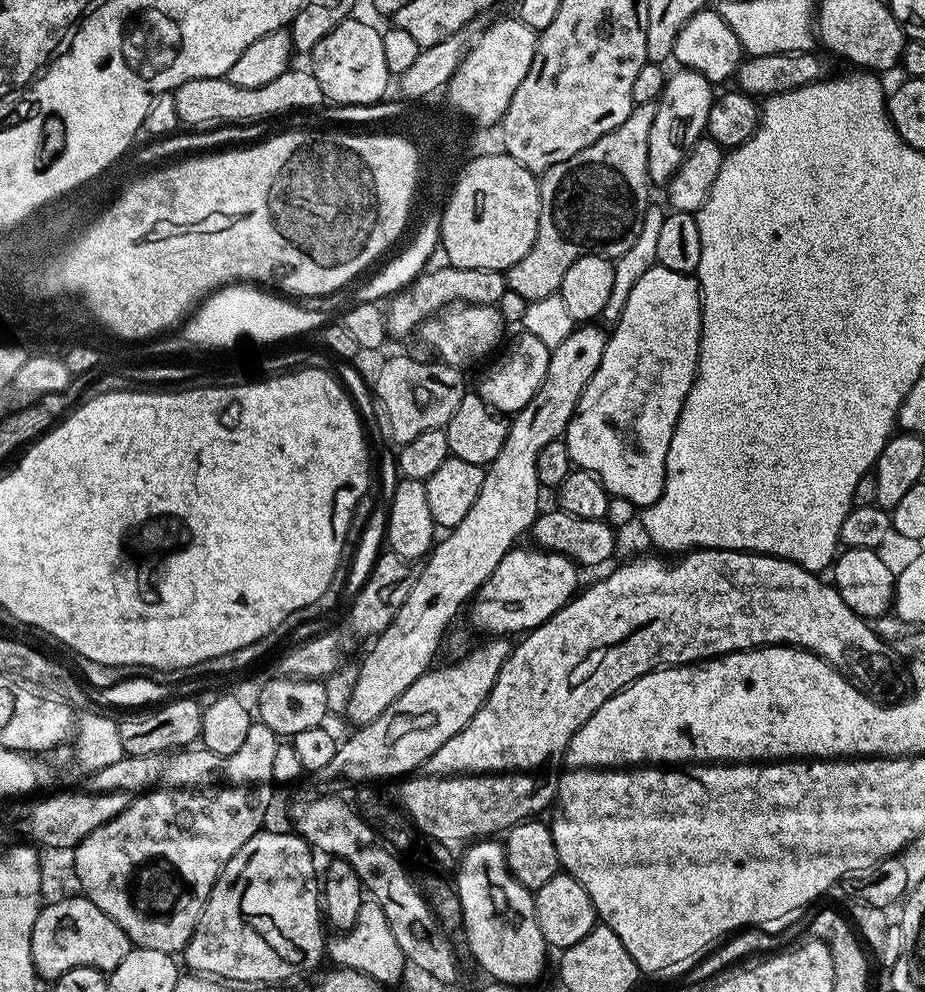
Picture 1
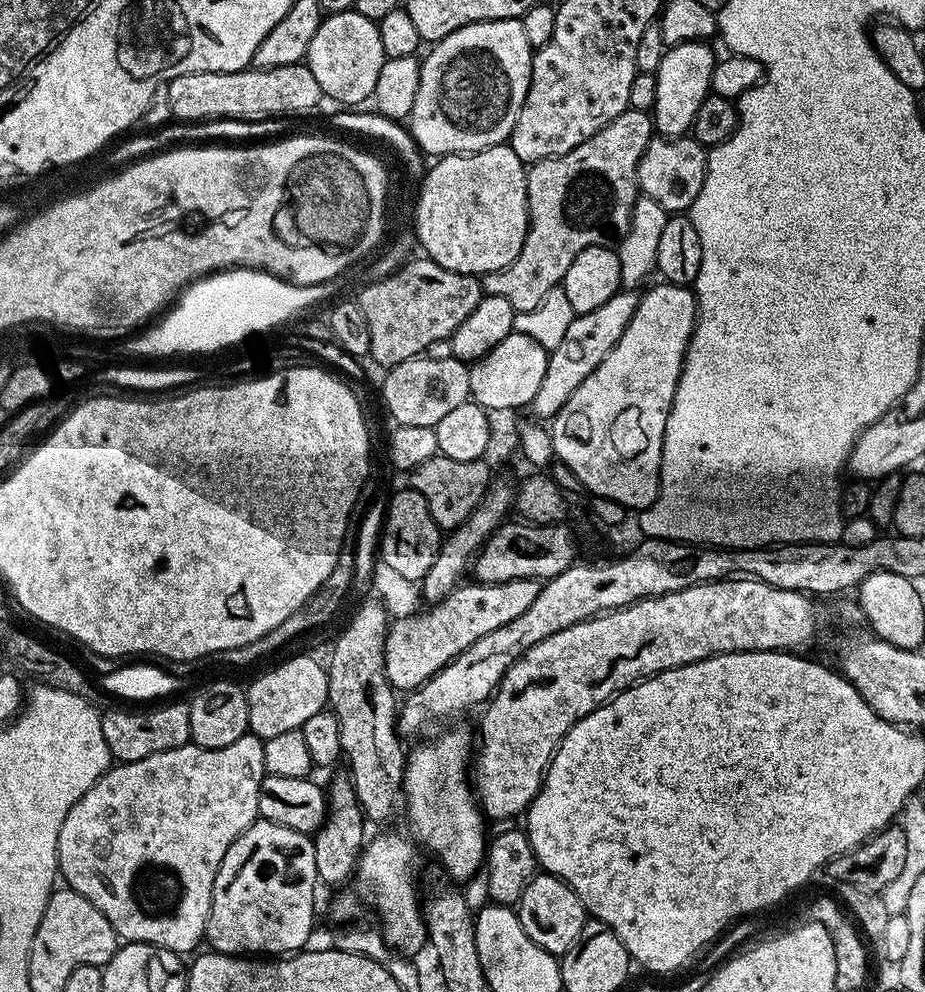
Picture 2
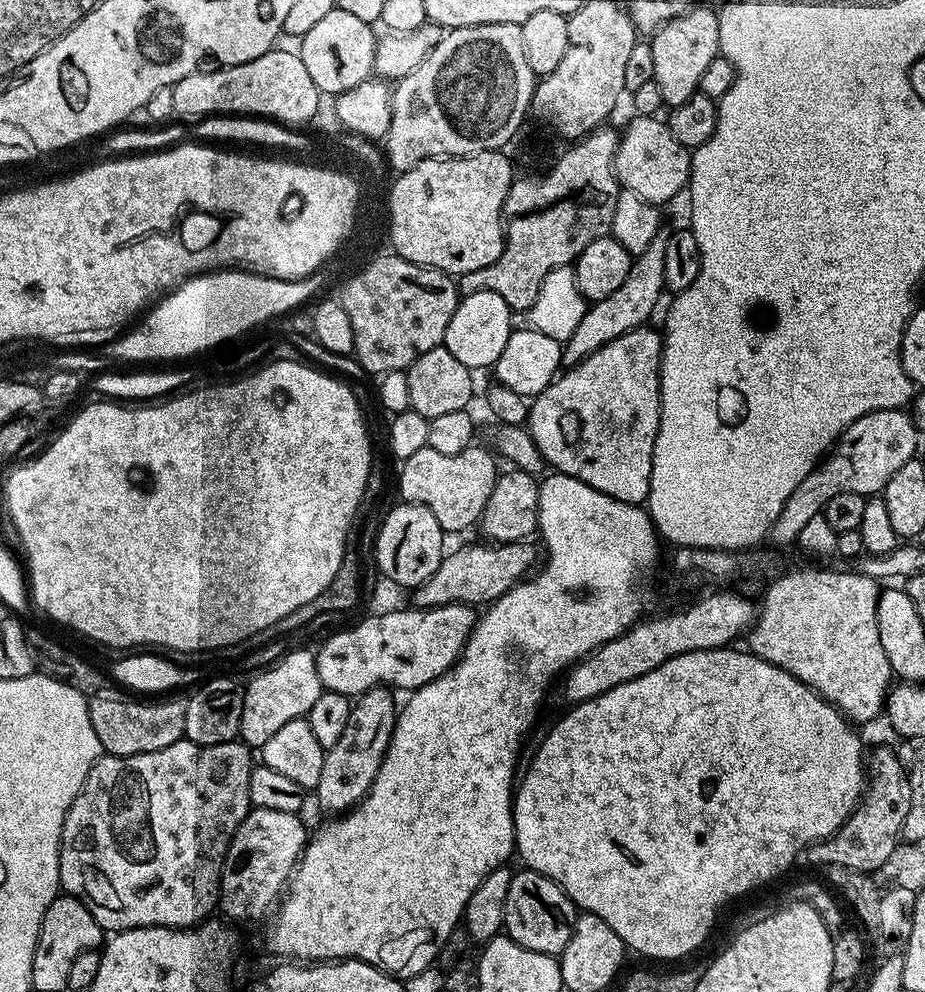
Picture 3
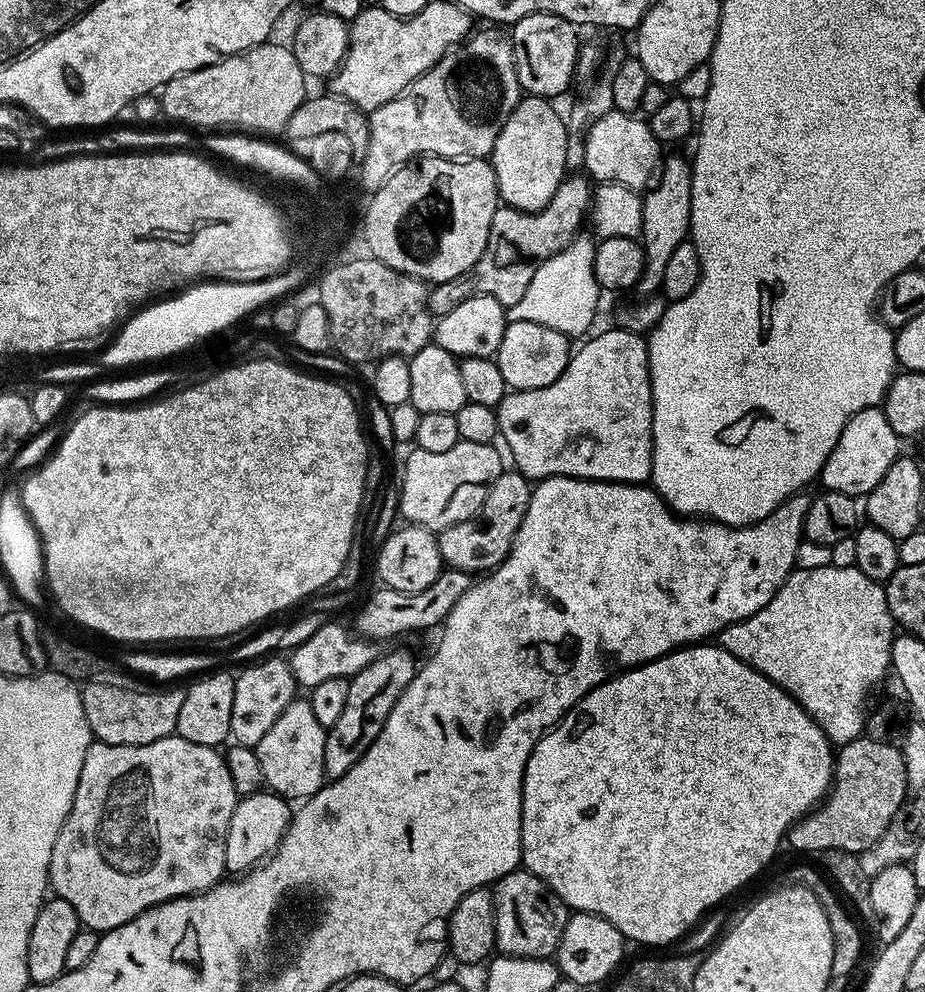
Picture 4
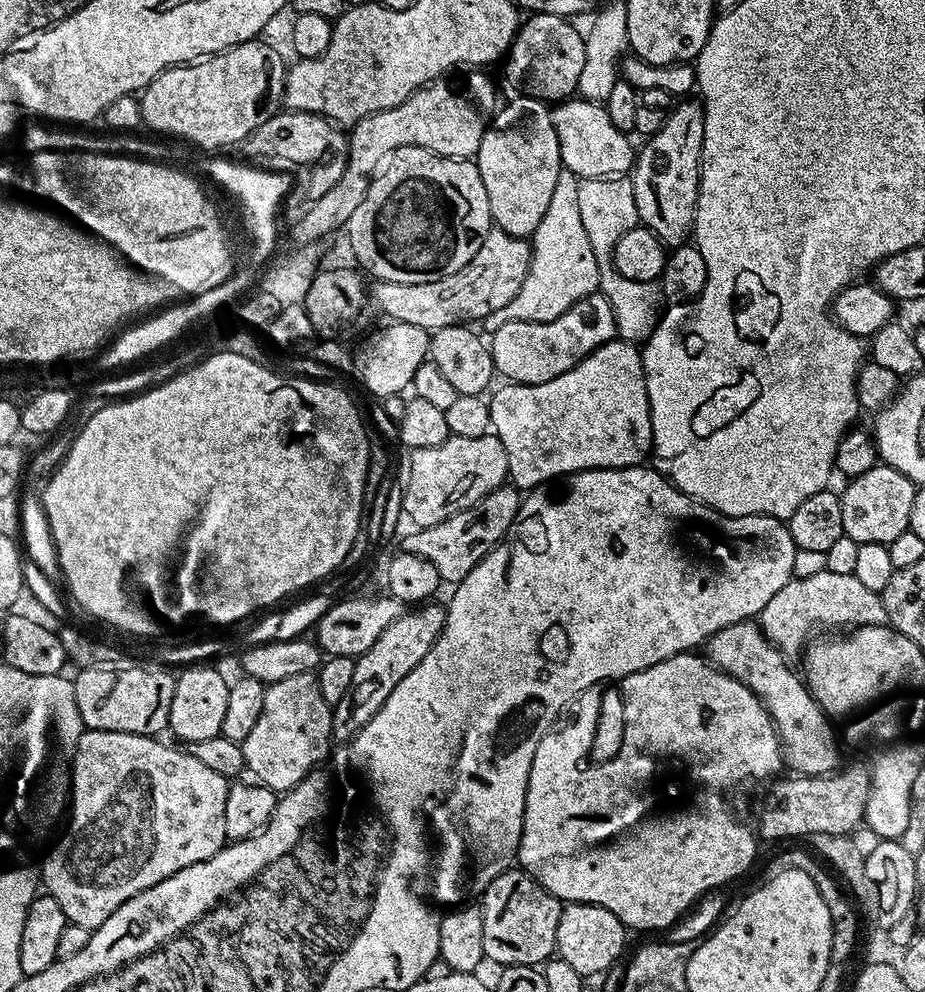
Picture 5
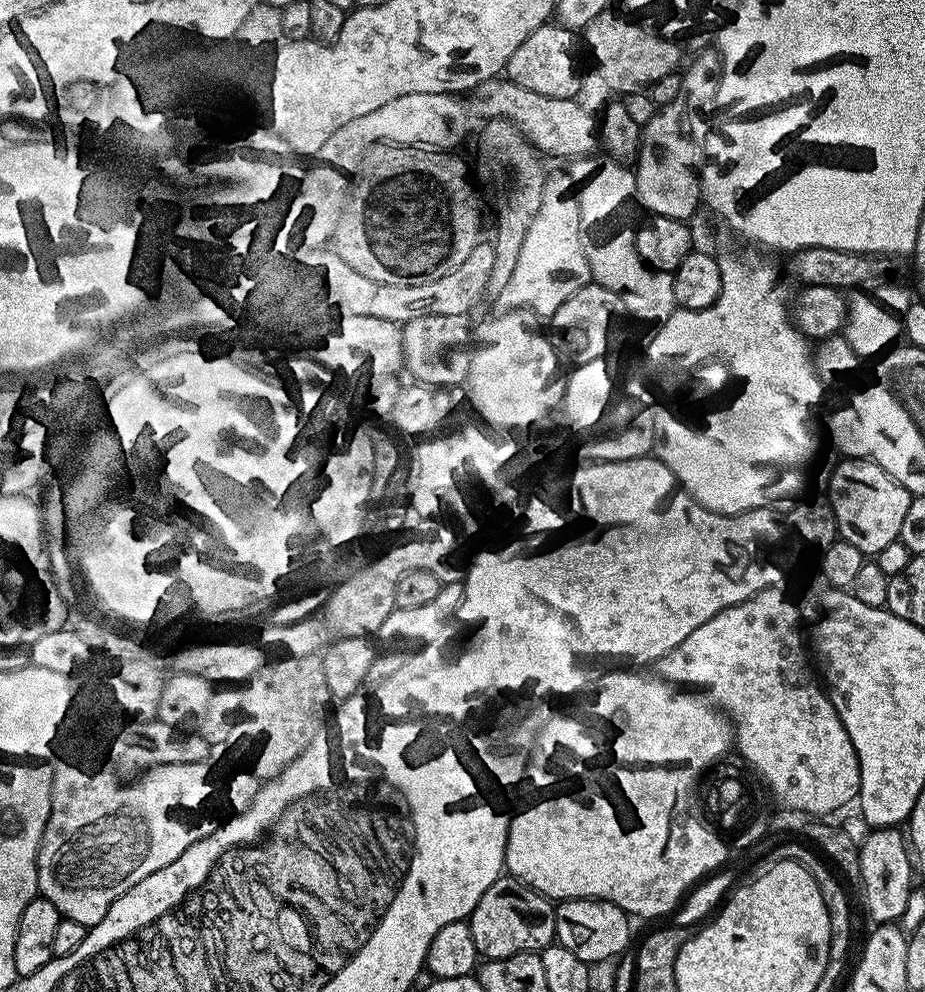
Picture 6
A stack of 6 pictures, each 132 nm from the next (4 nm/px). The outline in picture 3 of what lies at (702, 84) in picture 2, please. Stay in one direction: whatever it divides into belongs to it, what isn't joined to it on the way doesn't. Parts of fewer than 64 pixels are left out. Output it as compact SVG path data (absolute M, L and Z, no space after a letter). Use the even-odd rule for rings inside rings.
M689 7L686 14L666 22L662 30L651 37L654 54L654 80L669 109L682 106L686 98L698 91L706 66L720 55L720 17L708 8Z

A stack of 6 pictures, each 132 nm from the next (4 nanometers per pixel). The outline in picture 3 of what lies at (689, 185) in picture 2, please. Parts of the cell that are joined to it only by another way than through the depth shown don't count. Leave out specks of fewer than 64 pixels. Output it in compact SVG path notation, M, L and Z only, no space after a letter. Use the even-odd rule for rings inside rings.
M633 115L631 119L616 148L616 181L621 189L634 190L638 198L664 206L667 200L674 199L679 192L687 189L688 176L692 173L692 152L682 146L674 134L670 134L667 123L659 115Z

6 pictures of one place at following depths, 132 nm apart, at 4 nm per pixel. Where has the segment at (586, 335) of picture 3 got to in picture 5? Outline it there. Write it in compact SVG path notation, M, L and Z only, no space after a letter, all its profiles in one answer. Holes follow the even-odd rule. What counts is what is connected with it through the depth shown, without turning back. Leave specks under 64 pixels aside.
M681 99L665 115L662 130L643 141L644 149L635 153L630 173L640 224L649 228L669 249L685 243L693 235L696 222L704 145L704 105L699 99L692 99Z

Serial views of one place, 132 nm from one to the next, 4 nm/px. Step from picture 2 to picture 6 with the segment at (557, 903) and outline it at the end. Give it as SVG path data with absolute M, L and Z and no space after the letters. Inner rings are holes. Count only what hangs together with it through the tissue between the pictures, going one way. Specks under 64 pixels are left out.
M507 874L478 898L478 906L474 906L467 919L470 934L474 934L474 946L484 960L510 958L514 954L535 952L537 954L549 948L556 940L556 910L553 901L530 886Z

